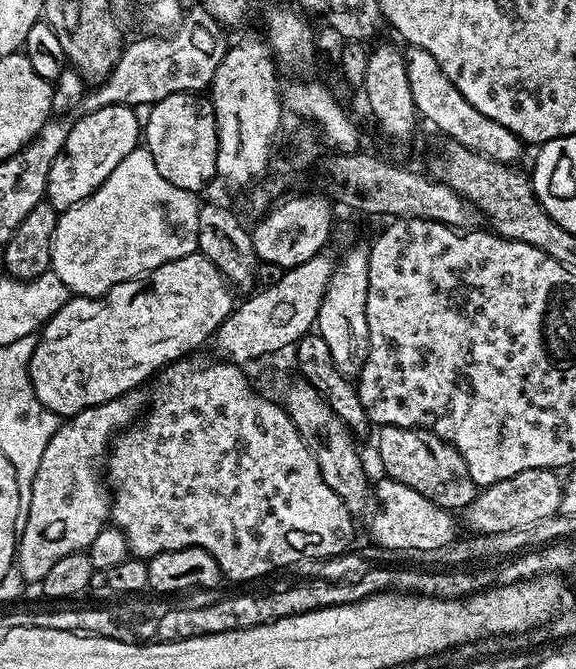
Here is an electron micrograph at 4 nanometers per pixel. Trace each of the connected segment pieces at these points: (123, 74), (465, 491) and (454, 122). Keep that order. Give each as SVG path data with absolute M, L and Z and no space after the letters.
M199 6L193 8L189 16L187 13L186 22L181 23L174 34L165 35L168 36L165 40L159 40L159 35L148 34L145 40L136 40L132 45L129 43L108 79L85 91L79 111L93 112L111 104L151 106L179 92L200 94L211 89L212 79L229 47L230 39L224 33L227 31L222 30L221 24L206 9Z
M383 425L376 436L376 452L380 455L383 475L389 480L402 482L410 490L418 490L422 498L434 502L440 508L462 510L476 497L478 486L466 470L462 454L452 444L447 444L438 434L425 428L403 428Z
M411 46L403 49L404 61L406 62L406 78L410 78L410 94L414 94L414 106L421 117L424 116L447 138L451 143L466 146L466 150L474 150L474 154L482 154L494 162L512 166L517 163L516 159L526 151L525 145L506 126L494 122L494 118L486 118L446 78L442 66L438 66L438 58L421 48Z

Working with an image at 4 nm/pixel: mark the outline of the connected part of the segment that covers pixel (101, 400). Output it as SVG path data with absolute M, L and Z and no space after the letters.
M199 254L178 258L174 262L166 262L148 273L148 275L141 276L139 280L127 280L118 286L114 286L105 296L73 295L64 303L62 310L58 310L58 314L54 314L48 319L48 323L44 325L39 333L36 349L28 367L28 373L32 376L32 385L34 386L34 392L38 394L38 400L42 402L42 406L49 408L55 416L67 418L69 416L77 416L82 410L105 404L114 398L125 396L127 392L139 389L141 387L139 384L146 383L148 379L149 383L161 368L168 364L173 364L175 360L182 360L193 355L197 350L200 350L200 347L207 340L209 343L222 326L224 319L232 313L234 307L232 296L234 297L234 292L228 283L228 279L216 269L214 262L210 262L205 256Z

